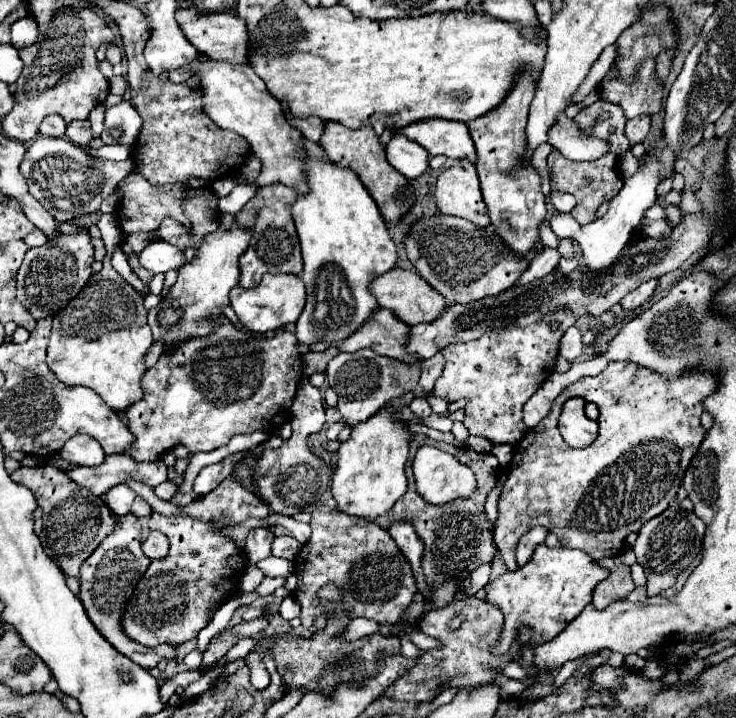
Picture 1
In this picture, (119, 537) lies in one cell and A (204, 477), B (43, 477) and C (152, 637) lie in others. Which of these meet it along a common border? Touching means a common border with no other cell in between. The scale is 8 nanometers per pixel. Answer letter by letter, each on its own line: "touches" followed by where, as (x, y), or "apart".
A: apart
B: touches (96, 547)
C: touches (124, 612)

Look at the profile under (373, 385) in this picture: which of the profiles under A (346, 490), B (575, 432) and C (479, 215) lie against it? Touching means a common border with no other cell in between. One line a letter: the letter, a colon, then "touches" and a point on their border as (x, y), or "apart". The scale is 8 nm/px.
A: touches (371, 417)
B: apart
C: apart

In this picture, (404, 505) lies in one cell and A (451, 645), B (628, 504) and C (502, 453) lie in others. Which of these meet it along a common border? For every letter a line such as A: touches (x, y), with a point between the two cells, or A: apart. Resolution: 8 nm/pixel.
A: touches (441, 607)
B: touches (493, 541)
C: touches (497, 460)

